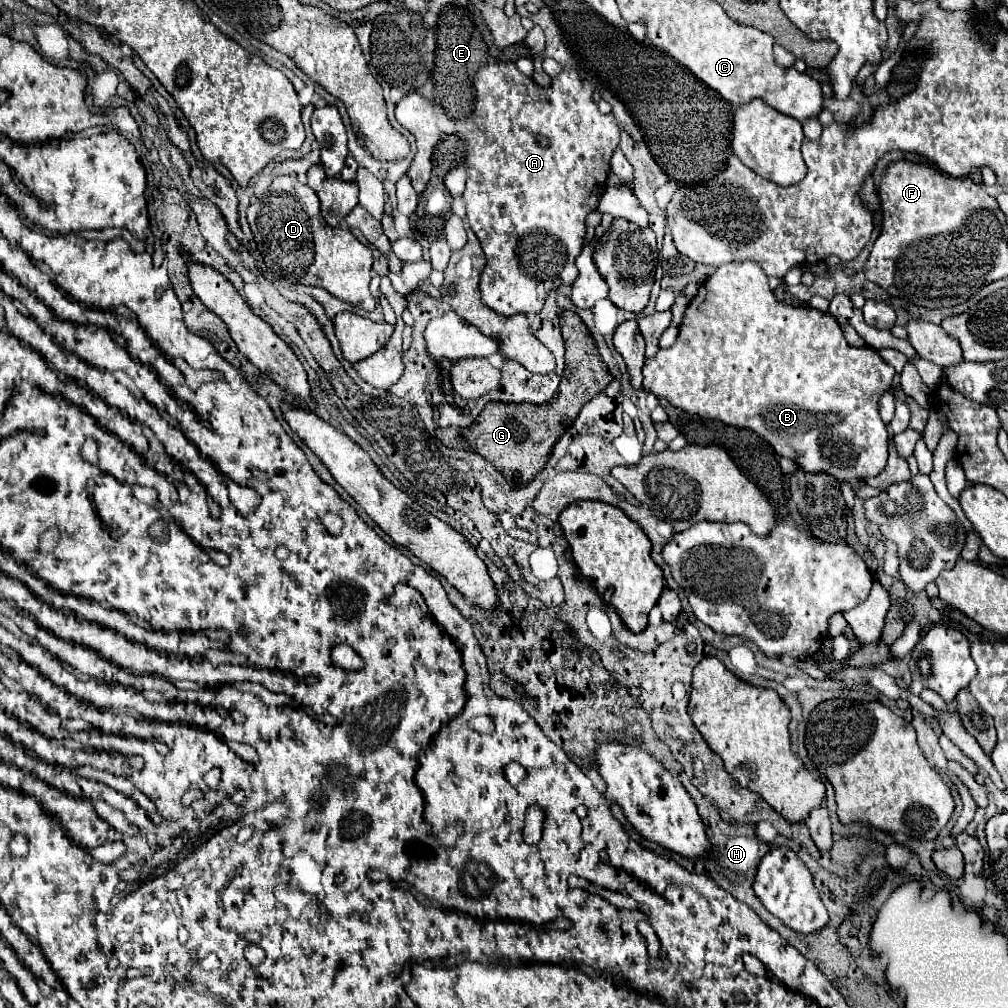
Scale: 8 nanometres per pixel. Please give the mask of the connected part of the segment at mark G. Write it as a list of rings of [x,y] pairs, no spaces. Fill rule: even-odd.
[[[572,311],[560,313],[560,331],[566,345],[566,369],[560,381],[560,391],[554,395],[552,403],[542,403],[540,407],[532,403],[500,403],[490,401],[476,423],[468,429],[446,427],[436,429],[436,437],[450,449],[470,449],[480,453],[490,461],[504,479],[514,487],[524,487],[530,483],[548,463],[552,447],[564,435],[564,431],[574,423],[584,403],[598,395],[610,381],[612,375],[598,355],[594,339],[586,331],[586,325]]]

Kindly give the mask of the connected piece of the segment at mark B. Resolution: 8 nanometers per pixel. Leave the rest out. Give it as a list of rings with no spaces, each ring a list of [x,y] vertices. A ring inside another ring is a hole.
[[[754,261],[722,265],[700,285],[698,295],[688,305],[678,327],[676,343],[646,359],[642,387],[690,415],[752,429],[768,441],[780,457],[792,459],[806,473],[828,473],[850,485],[856,483],[856,479],[874,477],[886,467],[890,441],[878,413],[878,401],[892,385],[896,373],[894,367],[882,361],[876,349],[888,347],[892,333],[866,325],[860,309],[856,309],[846,295],[832,299],[830,313],[778,303],[768,285],[768,277]],[[838,323],[850,323],[858,335],[866,339],[866,347],[858,349],[848,345]]]

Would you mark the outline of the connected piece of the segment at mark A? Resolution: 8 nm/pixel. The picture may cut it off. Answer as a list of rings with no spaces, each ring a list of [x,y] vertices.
[[[490,61],[486,67],[482,67],[476,77],[474,77],[474,91],[476,91],[476,101],[474,101],[474,111],[472,115],[464,117],[464,119],[452,119],[452,135],[458,135],[464,141],[466,153],[464,153],[464,165],[468,167],[468,181],[466,181],[466,215],[468,215],[468,223],[472,227],[472,231],[476,233],[476,237],[480,239],[482,251],[486,255],[486,267],[482,269],[480,275],[480,293],[482,293],[482,303],[486,307],[490,307],[492,311],[512,317],[518,313],[530,315],[540,311],[540,307],[544,307],[544,299],[550,291],[558,289],[560,285],[570,285],[576,281],[576,257],[582,251],[584,245],[584,233],[586,233],[586,215],[590,211],[596,209],[600,195],[604,193],[604,185],[606,185],[606,175],[610,171],[610,157],[614,153],[614,149],[618,147],[620,141],[620,131],[616,125],[616,119],[612,115],[602,115],[596,107],[596,103],[592,101],[592,87],[590,83],[586,83],[578,71],[566,67],[552,83],[552,87],[542,89],[538,87],[530,77],[526,77],[524,73],[518,71],[518,67],[514,63],[504,63],[504,61]]]

